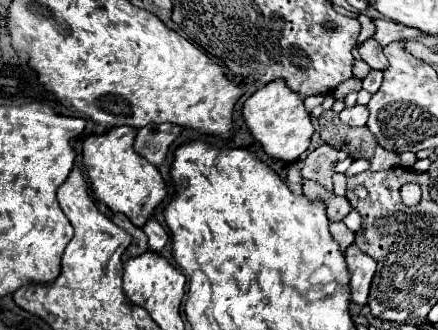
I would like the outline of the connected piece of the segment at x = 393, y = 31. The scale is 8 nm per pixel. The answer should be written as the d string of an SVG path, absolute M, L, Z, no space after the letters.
M372 19L372 22L376 28L373 38L375 38L383 47L393 41L417 38L417 36L421 34L419 30L415 30L413 27L407 27L393 21Z

